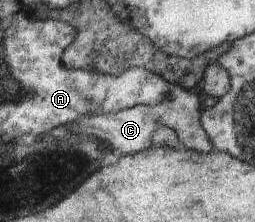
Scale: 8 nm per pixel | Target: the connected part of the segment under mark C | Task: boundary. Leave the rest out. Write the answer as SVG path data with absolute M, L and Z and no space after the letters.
M200 81L194 88L186 90L178 85L171 86L171 92L164 100L152 106L138 105L130 109L119 110L108 114L90 115L79 118L78 121L71 123L70 127L73 134L93 135L100 138L110 146L111 149L120 150L122 155L134 154L152 146L152 138L160 125L175 130L181 144L186 149L196 152L207 153L213 149L206 132L200 122L200 111L202 102L200 96L203 94L204 81Z

